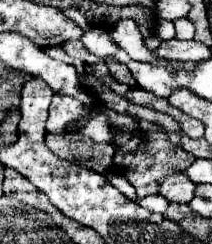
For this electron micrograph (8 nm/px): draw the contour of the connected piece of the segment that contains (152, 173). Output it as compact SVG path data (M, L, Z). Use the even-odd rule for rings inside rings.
M143 131L143 135L145 135L145 143L141 145L141 151L115 151L115 155L113 155L113 163L115 163L117 171L121 175L125 175L125 179L135 187L139 197L159 193L157 179L161 179L161 175L185 173L187 167L195 161L195 157L191 153L173 145L163 131Z

